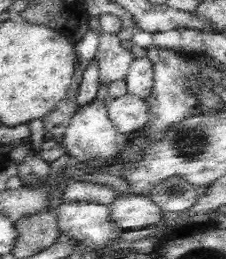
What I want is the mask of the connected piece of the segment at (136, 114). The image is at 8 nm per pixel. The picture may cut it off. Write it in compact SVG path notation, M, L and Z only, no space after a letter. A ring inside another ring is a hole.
M124 94L117 100L108 100L106 104L110 121L119 134L132 134L147 126L149 105L146 99Z

